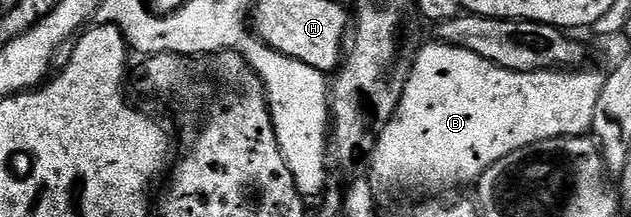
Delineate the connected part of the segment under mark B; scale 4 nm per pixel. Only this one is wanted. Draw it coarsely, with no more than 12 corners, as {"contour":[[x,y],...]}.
{"contour":[[420,46],[376,188],[446,187],[591,131],[604,76]]}

